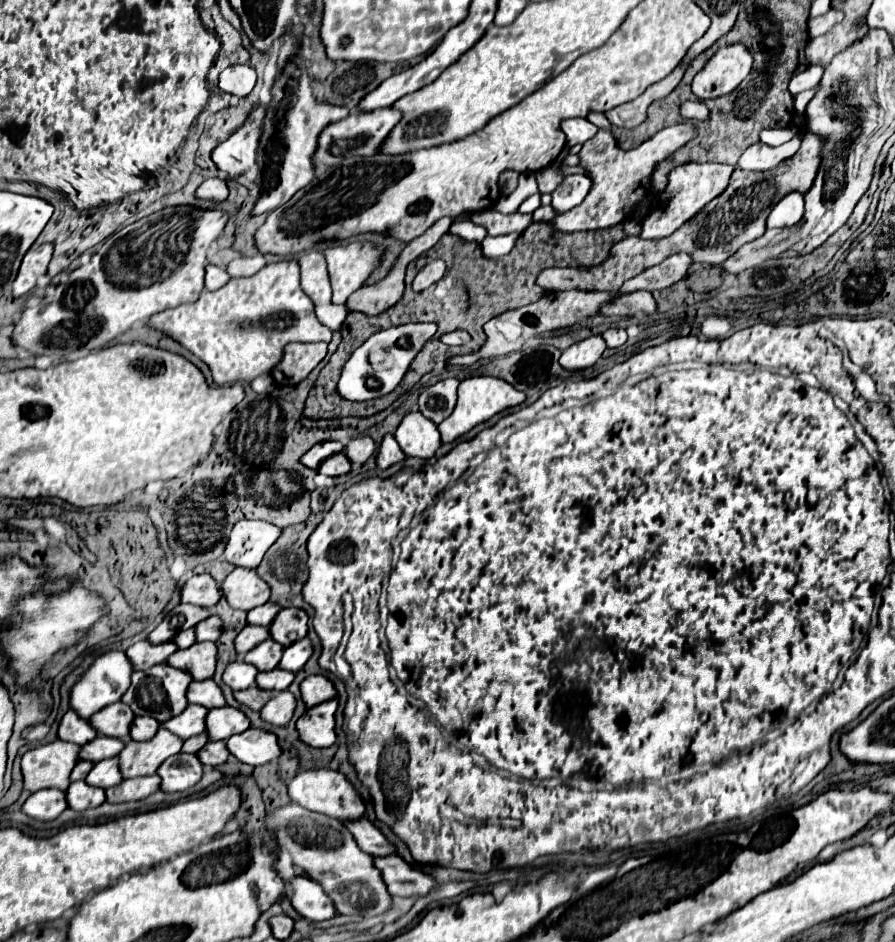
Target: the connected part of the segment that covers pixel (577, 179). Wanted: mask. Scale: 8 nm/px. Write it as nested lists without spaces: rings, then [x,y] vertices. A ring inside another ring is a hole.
[[[583,174],[567,176],[559,184],[559,188],[553,192],[553,202],[551,204],[553,204],[555,210],[567,212],[569,208],[575,208],[577,204],[583,202],[589,188],[591,188],[591,180],[587,176],[583,176]]]

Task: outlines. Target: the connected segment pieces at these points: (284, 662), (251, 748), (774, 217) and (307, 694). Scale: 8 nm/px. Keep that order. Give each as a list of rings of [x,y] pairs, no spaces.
[[[303,638],[303,640],[299,640],[299,642],[295,642],[295,644],[285,648],[283,658],[279,662],[279,668],[281,670],[289,670],[289,672],[299,672],[307,664],[311,654],[313,654],[311,640]]]
[[[249,728],[241,734],[235,734],[227,740],[229,752],[243,764],[263,766],[281,756],[279,740],[273,732]]]
[[[791,192],[769,214],[767,228],[789,228],[803,218],[803,196]]]
[[[317,674],[317,676],[307,676],[301,682],[301,696],[303,696],[303,702],[307,704],[307,708],[311,708],[311,706],[317,706],[321,702],[335,698],[337,690],[327,676]]]

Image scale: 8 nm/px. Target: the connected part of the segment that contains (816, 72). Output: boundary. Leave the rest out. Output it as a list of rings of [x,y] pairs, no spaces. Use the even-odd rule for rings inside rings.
[[[811,66],[811,68],[807,68],[807,70],[803,70],[803,72],[793,76],[793,80],[789,84],[789,92],[791,94],[799,94],[803,90],[809,90],[809,88],[819,84],[821,76],[823,76],[823,70],[817,68],[817,66]]]

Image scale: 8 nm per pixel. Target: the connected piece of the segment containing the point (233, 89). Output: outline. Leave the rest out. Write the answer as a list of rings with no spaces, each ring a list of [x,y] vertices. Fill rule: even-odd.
[[[235,64],[219,74],[219,88],[233,96],[247,96],[255,86],[255,70],[249,64]]]

